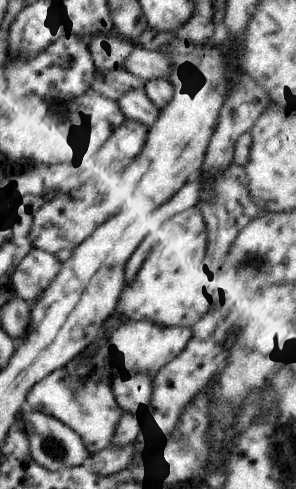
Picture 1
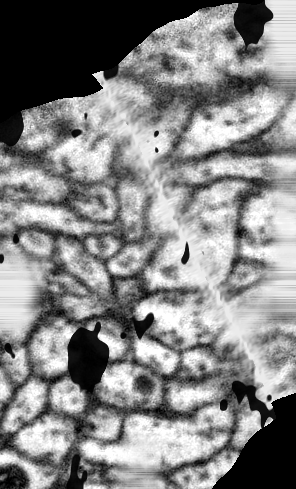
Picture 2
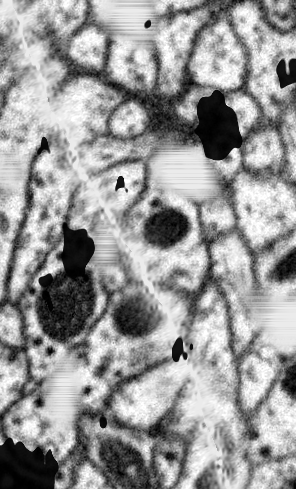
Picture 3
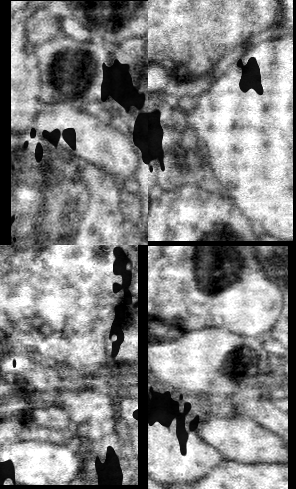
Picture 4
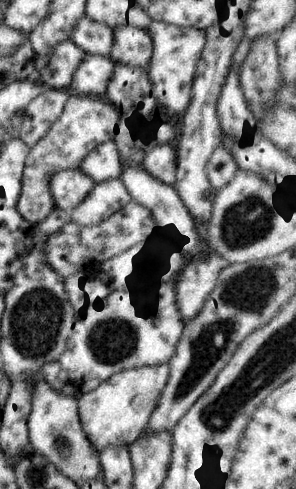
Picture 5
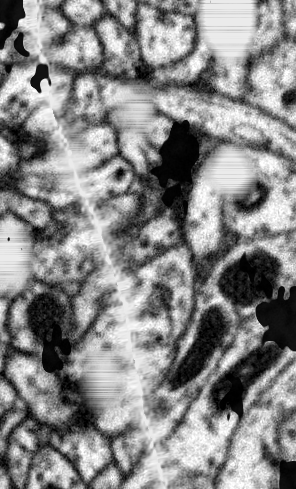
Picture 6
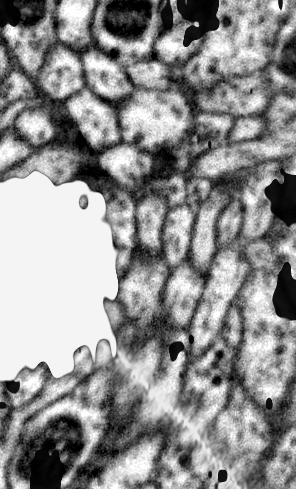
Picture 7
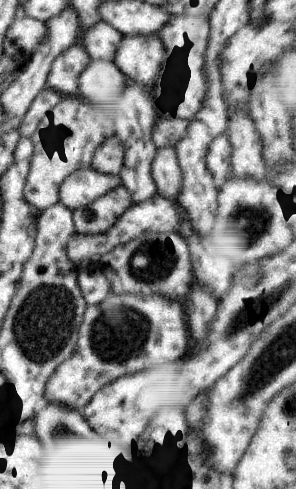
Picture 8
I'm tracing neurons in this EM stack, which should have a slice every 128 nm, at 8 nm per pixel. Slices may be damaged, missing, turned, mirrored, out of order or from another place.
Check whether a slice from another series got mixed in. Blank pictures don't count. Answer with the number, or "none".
4

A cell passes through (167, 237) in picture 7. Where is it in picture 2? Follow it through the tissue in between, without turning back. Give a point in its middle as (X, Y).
(131, 259)

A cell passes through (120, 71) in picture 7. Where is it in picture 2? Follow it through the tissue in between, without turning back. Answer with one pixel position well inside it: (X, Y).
(31, 398)

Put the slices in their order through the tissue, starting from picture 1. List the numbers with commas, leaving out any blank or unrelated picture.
1, 6, 5, 8, 3, 2, 7

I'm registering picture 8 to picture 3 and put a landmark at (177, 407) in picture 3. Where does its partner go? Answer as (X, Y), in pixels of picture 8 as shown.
(162, 427)

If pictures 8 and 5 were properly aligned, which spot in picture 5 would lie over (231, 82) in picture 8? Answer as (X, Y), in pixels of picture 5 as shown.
(229, 89)

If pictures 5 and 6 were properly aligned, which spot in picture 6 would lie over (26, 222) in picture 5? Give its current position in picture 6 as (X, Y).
(31, 227)

